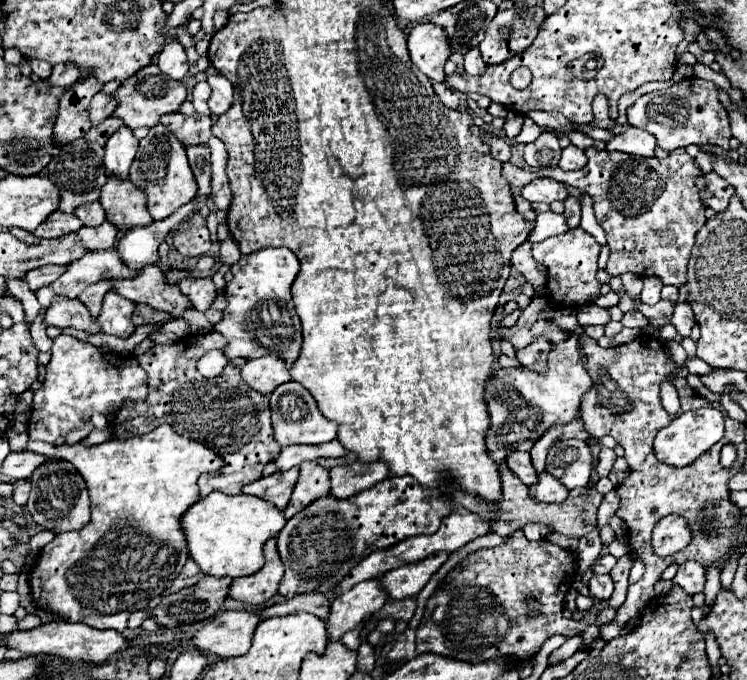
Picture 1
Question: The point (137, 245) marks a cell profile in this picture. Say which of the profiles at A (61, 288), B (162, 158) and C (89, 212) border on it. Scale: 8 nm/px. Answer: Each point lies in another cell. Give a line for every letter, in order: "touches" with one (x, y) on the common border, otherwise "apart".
A: touches (123, 260)
B: touches (176, 209)
C: apart

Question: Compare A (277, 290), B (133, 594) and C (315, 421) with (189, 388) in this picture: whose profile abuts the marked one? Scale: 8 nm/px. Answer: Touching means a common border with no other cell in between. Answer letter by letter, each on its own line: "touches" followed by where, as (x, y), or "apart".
A: touches (224, 338)
B: touches (200, 442)
C: touches (271, 423)

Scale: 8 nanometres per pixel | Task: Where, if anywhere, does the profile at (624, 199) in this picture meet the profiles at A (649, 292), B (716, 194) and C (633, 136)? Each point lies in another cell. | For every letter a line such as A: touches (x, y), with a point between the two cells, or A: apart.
A: touches (656, 278)
B: touches (699, 192)
C: touches (629, 153)

